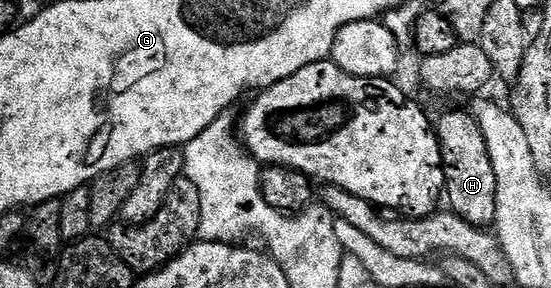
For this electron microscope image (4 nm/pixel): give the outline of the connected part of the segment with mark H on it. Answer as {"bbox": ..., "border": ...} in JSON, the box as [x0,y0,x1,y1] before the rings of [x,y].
{"bbox":[433,109,496,229],"border":[[[450,109],[442,113],[433,122],[434,133],[438,136],[438,146],[442,156],[442,170],[446,180],[445,200],[450,200],[449,208],[462,221],[472,223],[481,229],[494,225],[496,219],[496,171],[492,171],[492,155],[488,155],[488,143],[484,139],[484,131],[480,131],[480,123],[476,123],[473,112],[462,109]]]}

